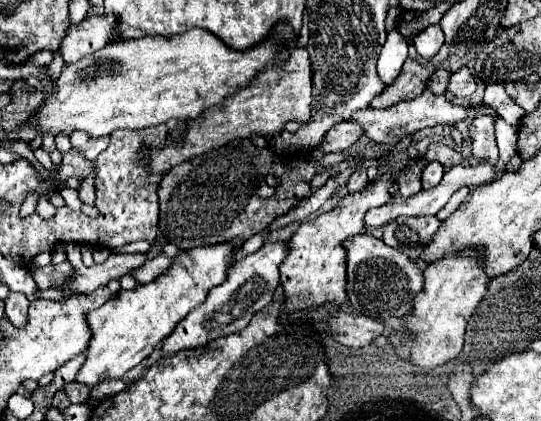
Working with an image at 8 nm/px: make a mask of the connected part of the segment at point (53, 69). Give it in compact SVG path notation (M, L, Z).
M56 50L54 52L54 59L48 66L48 74L52 76L52 80L54 80L54 83L60 77L63 66L64 66L64 61L61 56L61 53L59 52L59 50Z

